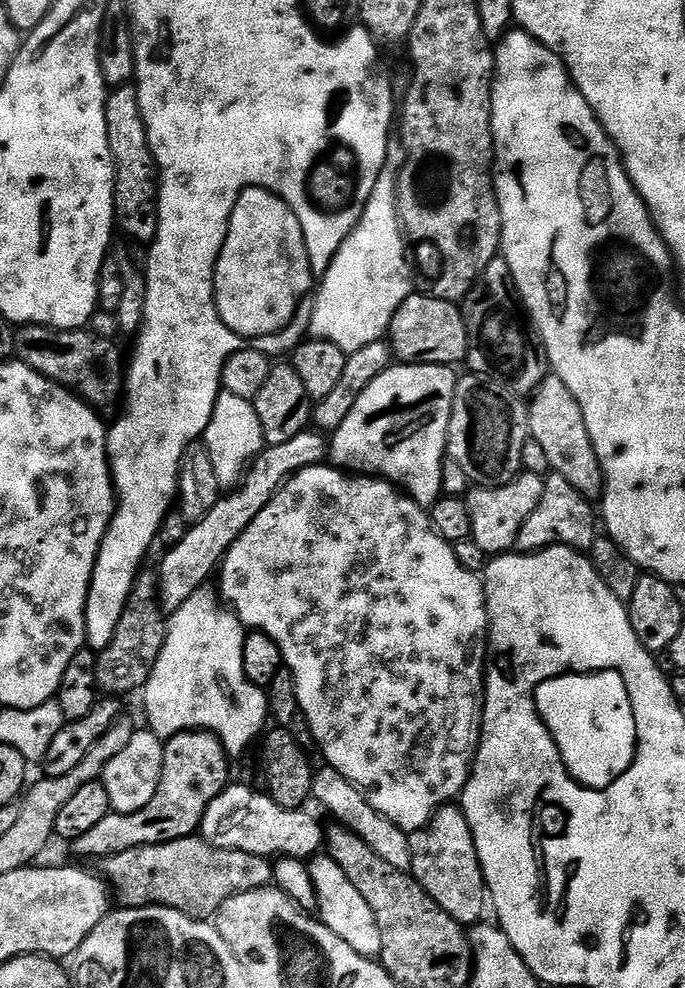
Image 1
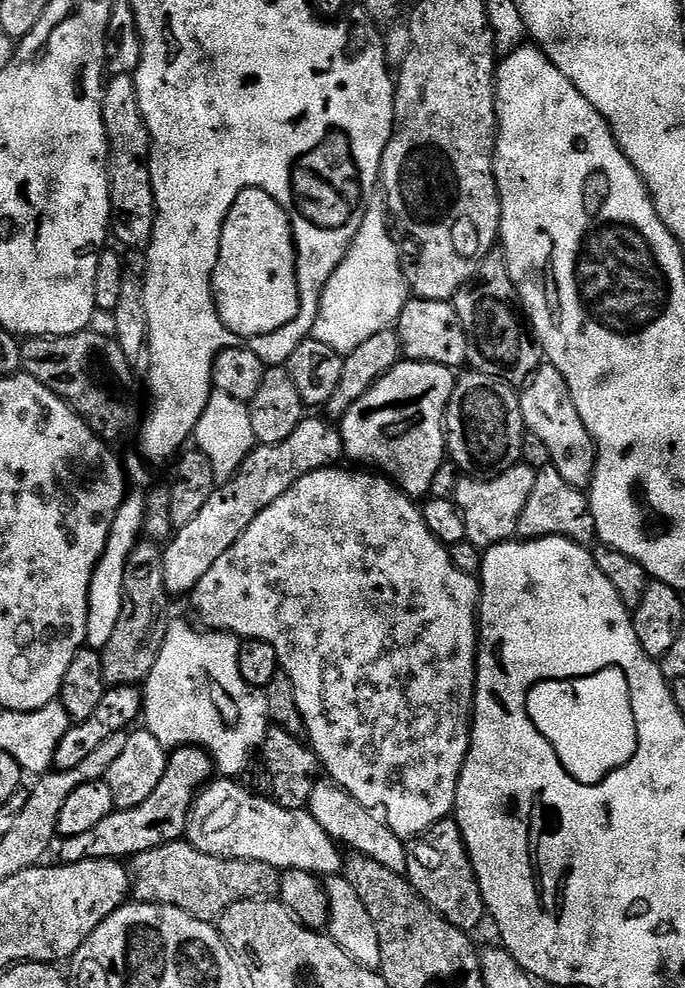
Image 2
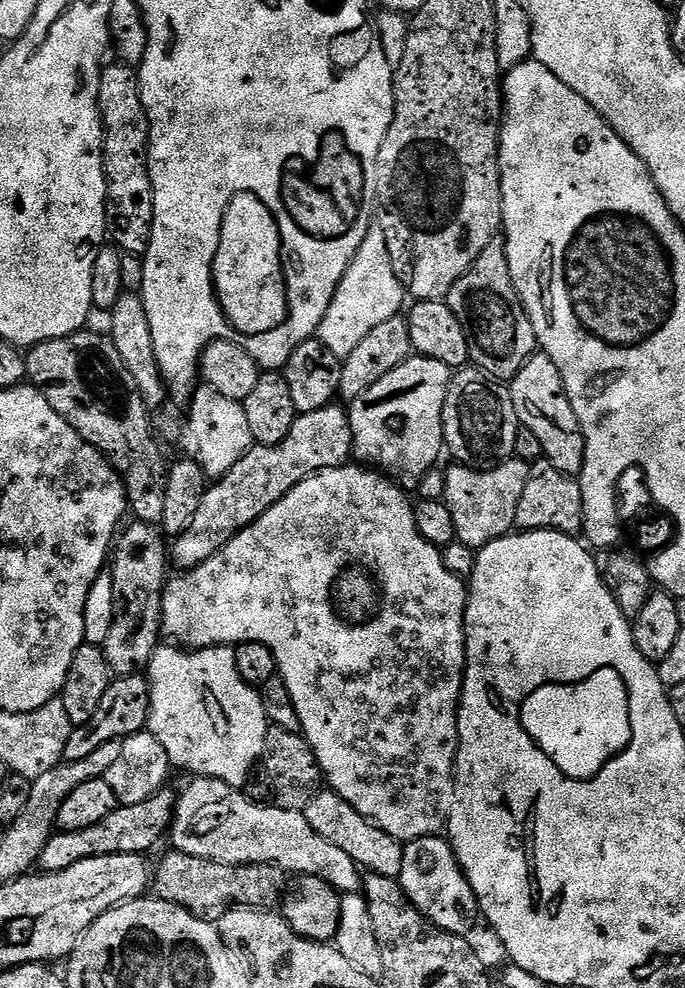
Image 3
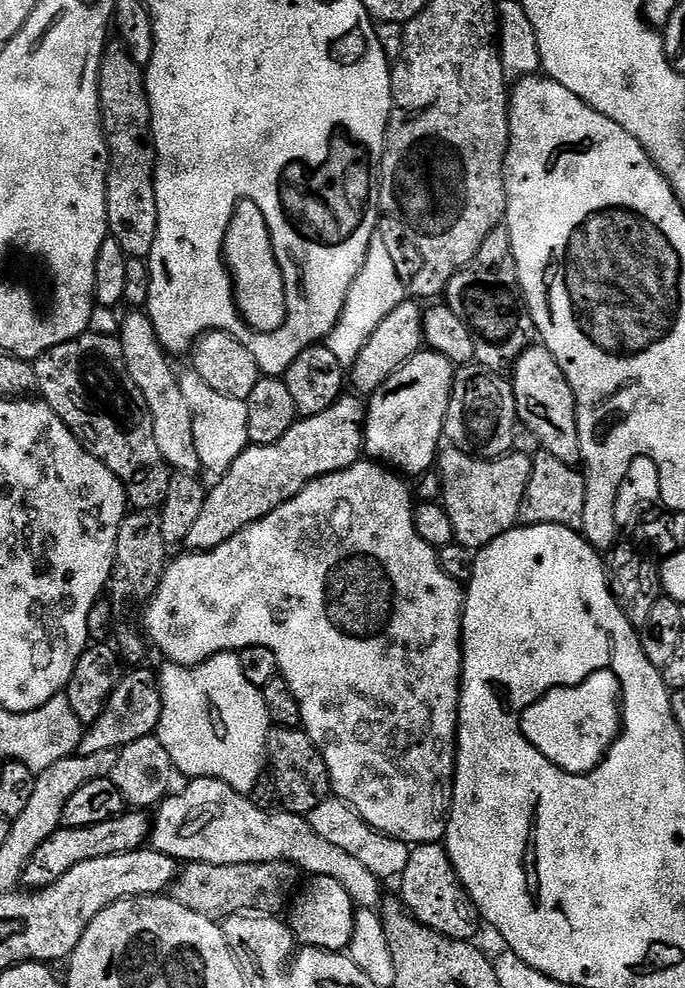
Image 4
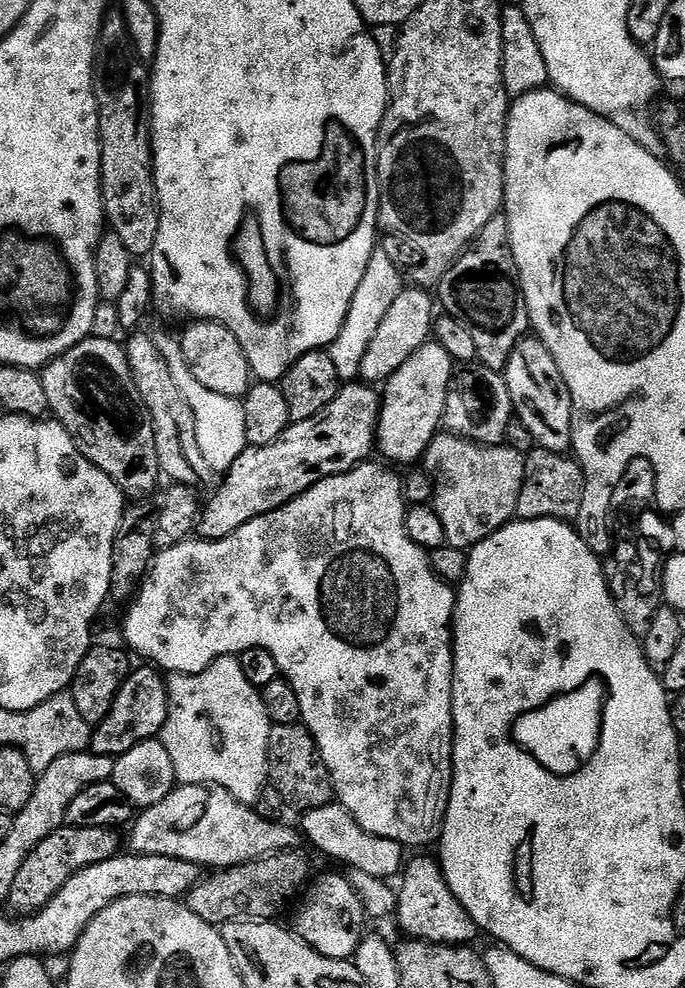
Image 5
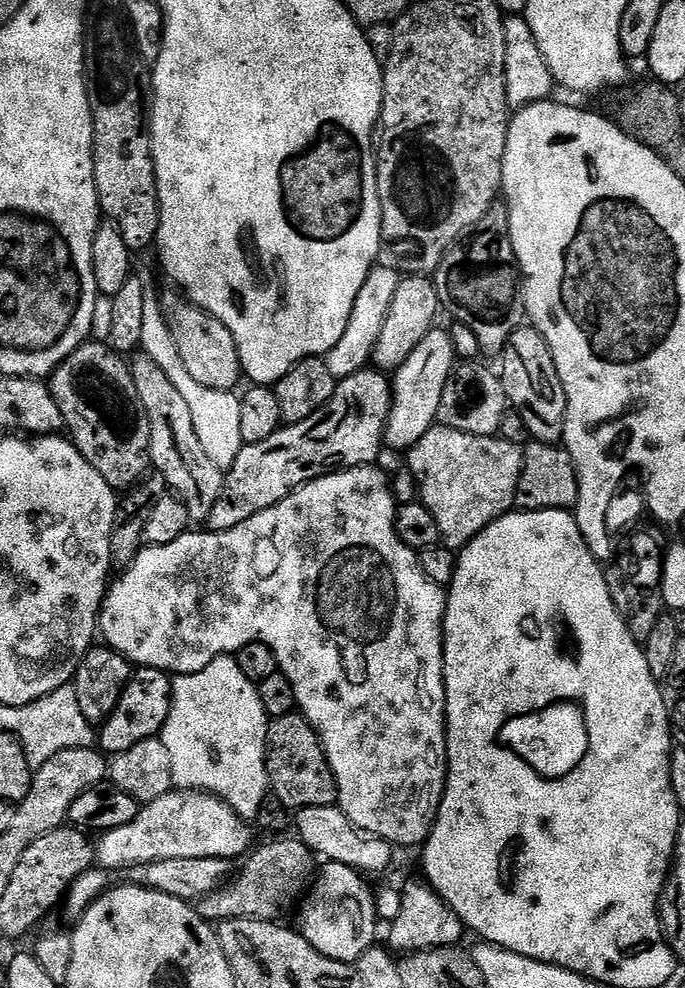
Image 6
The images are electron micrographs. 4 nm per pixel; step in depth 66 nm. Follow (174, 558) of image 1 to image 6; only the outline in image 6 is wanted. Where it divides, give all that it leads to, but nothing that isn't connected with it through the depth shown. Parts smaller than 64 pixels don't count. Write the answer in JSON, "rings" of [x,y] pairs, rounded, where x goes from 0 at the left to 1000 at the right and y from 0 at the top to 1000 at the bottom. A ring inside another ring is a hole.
{"rings":[[[539,370],[527,377],[511,379],[491,390],[491,402],[470,415],[464,415],[453,423],[434,429],[410,431],[388,447],[358,449],[352,453],[342,472],[331,475],[330,493],[321,506],[315,509],[302,533],[312,538],[336,536],[359,524],[371,524],[371,520],[382,520],[382,516],[394,516],[406,512],[429,496],[454,486],[480,482],[483,478],[502,478],[508,474],[528,474],[550,469],[555,453],[562,452],[561,436],[566,430],[566,420],[572,414],[572,385],[562,378]]]}

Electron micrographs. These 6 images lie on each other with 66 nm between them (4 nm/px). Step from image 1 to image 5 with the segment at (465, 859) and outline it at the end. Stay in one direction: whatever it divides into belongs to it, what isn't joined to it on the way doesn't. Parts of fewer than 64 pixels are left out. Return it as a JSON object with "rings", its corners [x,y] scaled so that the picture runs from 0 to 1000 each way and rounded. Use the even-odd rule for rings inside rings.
{"rings":[[[607,864],[607,866],[594,871],[587,880],[587,890],[581,895],[581,906],[578,908],[577,930],[584,930],[584,939],[591,944],[591,948],[604,951],[619,951],[623,955],[658,955],[661,957],[683,957],[691,953],[689,950],[698,947],[698,940],[692,929],[686,929],[686,925],[680,925],[680,921],[674,917],[674,913],[669,913],[669,909],[663,909],[663,901],[657,901],[657,897],[648,888],[648,882],[642,880],[641,869],[625,866],[613,866],[619,864]]]}

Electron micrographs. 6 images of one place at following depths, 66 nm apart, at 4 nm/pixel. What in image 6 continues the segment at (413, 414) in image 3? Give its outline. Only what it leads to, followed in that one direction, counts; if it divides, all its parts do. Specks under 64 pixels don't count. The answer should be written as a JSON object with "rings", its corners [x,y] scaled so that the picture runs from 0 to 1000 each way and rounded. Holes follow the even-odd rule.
{"rings":[[[638,330],[628,338],[622,338],[622,342],[610,346],[610,354],[604,354],[604,358],[599,358],[599,362],[593,362],[590,369],[580,372],[575,378],[572,414],[561,436],[561,447],[568,454],[603,453],[638,428],[651,387],[661,381],[669,368],[658,335],[648,333],[647,336],[645,332]]]}

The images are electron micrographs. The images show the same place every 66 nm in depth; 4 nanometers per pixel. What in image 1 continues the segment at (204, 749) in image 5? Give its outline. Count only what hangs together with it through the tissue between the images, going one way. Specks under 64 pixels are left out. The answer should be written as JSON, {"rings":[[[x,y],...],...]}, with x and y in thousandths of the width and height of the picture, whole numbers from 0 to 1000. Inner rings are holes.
{"rings":[[[308,594],[291,595],[260,617],[244,624],[245,641],[236,654],[236,662],[231,662],[231,670],[225,670],[225,678],[210,692],[210,721],[216,724],[215,736],[235,749],[242,750],[263,741],[311,741],[324,751],[334,766],[345,767],[364,760],[368,752],[387,740],[393,732],[391,705],[387,697],[366,692],[359,686],[359,678],[353,674],[353,654],[359,637],[345,624],[340,616],[324,610],[323,604]]]}

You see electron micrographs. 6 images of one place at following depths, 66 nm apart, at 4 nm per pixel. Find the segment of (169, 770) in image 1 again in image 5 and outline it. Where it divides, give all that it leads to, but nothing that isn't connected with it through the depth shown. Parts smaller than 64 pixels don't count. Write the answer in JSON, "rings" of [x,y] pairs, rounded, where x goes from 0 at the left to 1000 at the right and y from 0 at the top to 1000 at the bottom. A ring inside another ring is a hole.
{"rings":[[[95,836],[79,840],[79,844],[55,852],[55,856],[50,856],[50,860],[38,868],[38,872],[32,872],[32,878],[26,880],[20,889],[20,897],[15,897],[10,918],[19,919],[16,922],[23,925],[45,925],[66,919],[79,909],[79,905],[85,905],[85,901],[91,901],[91,897],[96,897],[96,893],[102,893],[108,885],[143,872],[155,872],[177,861],[178,850],[169,846],[174,845],[165,839],[143,836]]]}

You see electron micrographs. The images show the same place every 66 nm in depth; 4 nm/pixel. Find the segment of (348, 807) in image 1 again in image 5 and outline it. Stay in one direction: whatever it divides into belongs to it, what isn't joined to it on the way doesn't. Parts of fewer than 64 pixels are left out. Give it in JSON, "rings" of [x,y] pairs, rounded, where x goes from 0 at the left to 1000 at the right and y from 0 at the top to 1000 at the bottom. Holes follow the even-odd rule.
{"rings":[[[486,812],[476,816],[464,816],[458,820],[442,823],[436,829],[435,838],[441,843],[442,849],[445,851],[451,850],[470,865],[480,866],[482,869],[492,870],[496,874],[504,874],[504,880],[528,881],[528,885],[546,885],[546,889],[558,889],[564,892],[571,892],[574,890],[572,887],[582,888],[585,886],[593,873],[590,855],[575,852],[569,848],[552,848],[546,844],[528,840],[528,836],[523,836],[523,832],[511,824],[511,820],[505,820],[496,813]]]}

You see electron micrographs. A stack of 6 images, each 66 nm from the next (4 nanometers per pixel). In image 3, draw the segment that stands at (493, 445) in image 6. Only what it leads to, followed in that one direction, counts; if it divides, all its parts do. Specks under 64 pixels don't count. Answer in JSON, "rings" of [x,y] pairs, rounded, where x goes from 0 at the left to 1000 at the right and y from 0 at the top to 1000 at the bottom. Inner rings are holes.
{"rings":[[[737,466],[717,474],[699,475],[660,472],[653,475],[651,500],[647,508],[663,523],[666,546],[692,556],[708,555],[715,549],[743,541],[753,534],[756,507],[768,488],[780,481],[772,467]]]}

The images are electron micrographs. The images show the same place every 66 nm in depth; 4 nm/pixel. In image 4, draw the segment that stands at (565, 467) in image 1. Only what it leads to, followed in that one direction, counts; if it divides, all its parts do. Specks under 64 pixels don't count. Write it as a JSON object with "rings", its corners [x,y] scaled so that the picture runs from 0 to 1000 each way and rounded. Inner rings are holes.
{"rings":[[[788,346],[766,352],[745,373],[745,388],[753,408],[755,426],[780,438],[793,456],[809,460],[809,464],[828,470],[845,471],[847,448],[838,395],[832,395],[832,387],[826,387],[820,370],[809,366],[809,358],[803,358],[803,354]]]}

